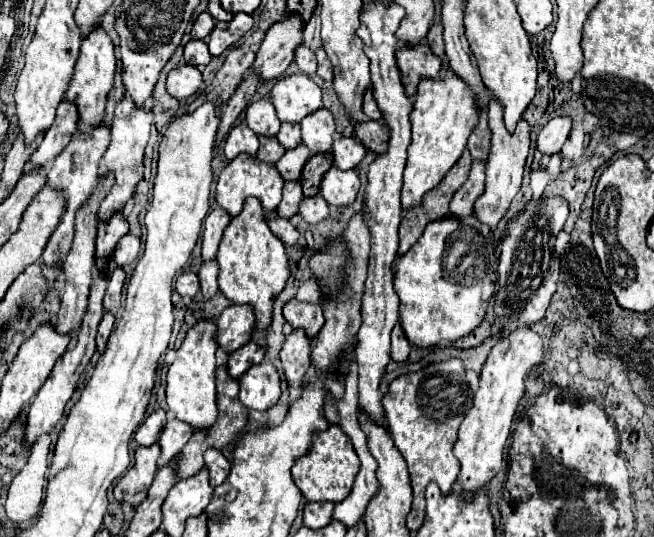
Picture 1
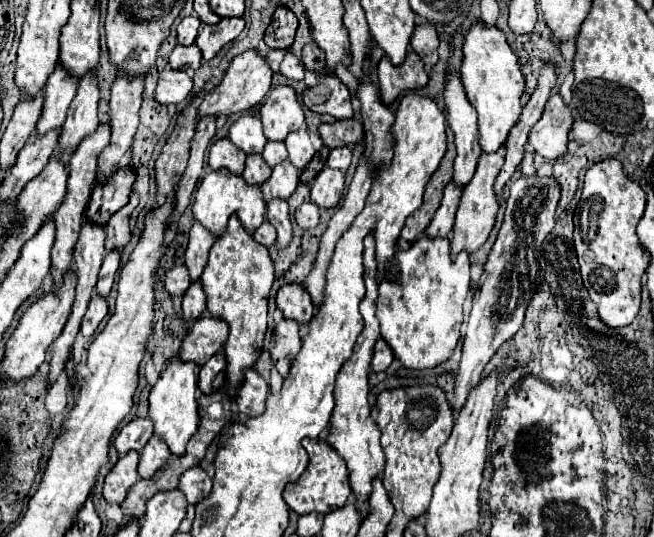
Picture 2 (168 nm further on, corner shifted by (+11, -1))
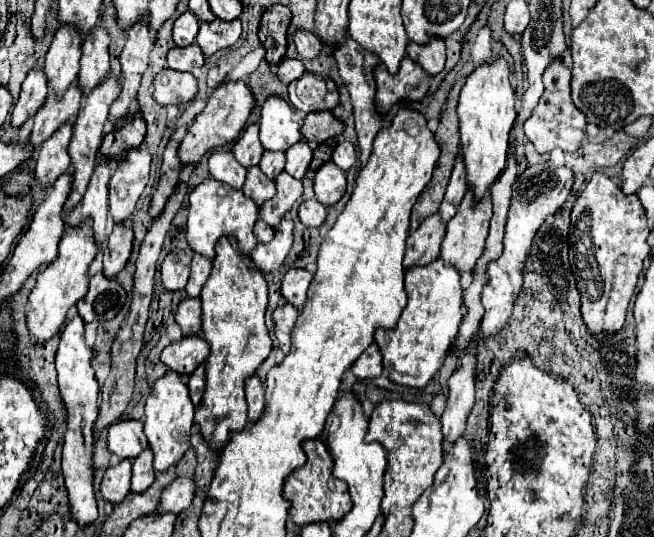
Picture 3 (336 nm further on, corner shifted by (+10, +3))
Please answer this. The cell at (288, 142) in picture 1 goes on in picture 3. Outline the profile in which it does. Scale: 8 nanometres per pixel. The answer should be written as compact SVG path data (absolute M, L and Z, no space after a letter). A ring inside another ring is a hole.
M264 151L262 161L260 161L260 169L262 169L262 173L264 173L266 177L276 179L276 175L284 169L284 163L286 163L284 153L270 153L270 151Z

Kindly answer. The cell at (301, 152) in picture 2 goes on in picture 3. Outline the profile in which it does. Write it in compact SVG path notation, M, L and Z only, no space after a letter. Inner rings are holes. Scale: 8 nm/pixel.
M300 139L286 151L286 171L296 179L302 179L306 175L310 161L312 161L312 149L306 139Z

